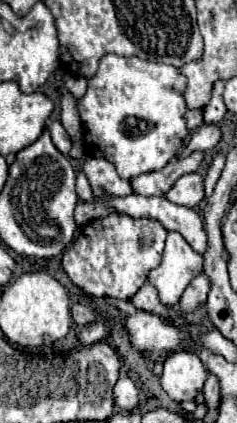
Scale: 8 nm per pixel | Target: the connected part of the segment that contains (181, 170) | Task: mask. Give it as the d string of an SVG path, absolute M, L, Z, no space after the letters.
M193 152L187 158L173 158L165 168L141 174L131 180L133 192L143 196L165 196L169 188L185 174L191 174L197 170L197 166L203 162L205 152Z

